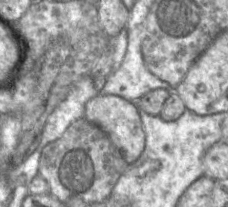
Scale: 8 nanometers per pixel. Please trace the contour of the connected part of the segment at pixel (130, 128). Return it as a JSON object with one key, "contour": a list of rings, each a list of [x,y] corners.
{"contour":[[[98,94],[86,103],[84,119],[99,126],[109,136],[128,165],[144,151],[145,133],[136,102]]]}

